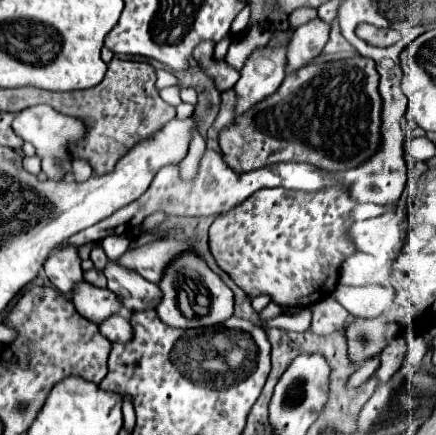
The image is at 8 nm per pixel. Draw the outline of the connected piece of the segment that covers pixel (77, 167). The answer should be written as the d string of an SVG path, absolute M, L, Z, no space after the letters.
M82 159L72 161L72 177L74 177L74 181L86 181L90 175L92 175L92 167L86 161L82 161Z

